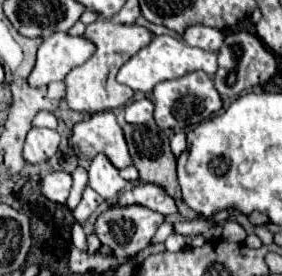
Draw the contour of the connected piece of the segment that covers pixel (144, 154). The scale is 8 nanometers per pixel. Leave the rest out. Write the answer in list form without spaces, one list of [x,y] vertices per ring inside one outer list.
[[[123,122],[121,126],[123,126],[125,138],[127,138],[127,144],[129,144],[129,152],[131,152],[133,164],[135,164],[135,168],[137,168],[139,174],[141,174],[141,182],[151,182],[151,184],[161,186],[171,198],[175,198],[177,210],[179,210],[179,214],[181,214],[183,218],[187,218],[187,220],[201,218],[201,216],[197,216],[193,210],[189,210],[189,206],[185,206],[185,202],[181,200],[181,188],[179,188],[179,182],[177,182],[177,172],[175,172],[177,158],[173,156],[171,148],[169,148],[169,138],[163,134],[163,130],[161,130],[155,122],[141,124],[141,126],[133,126],[133,124]]]

